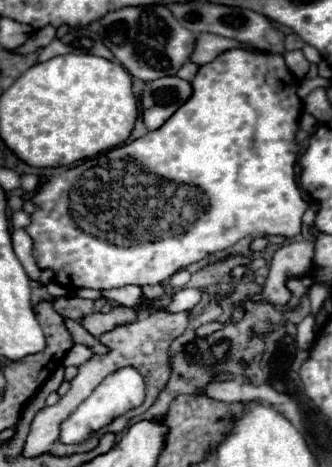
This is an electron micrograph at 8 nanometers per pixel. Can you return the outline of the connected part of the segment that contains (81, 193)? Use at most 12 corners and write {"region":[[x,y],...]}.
{"region":[[228,50],[146,136],[52,176],[64,288],[162,284],[300,234],[302,100]]}

